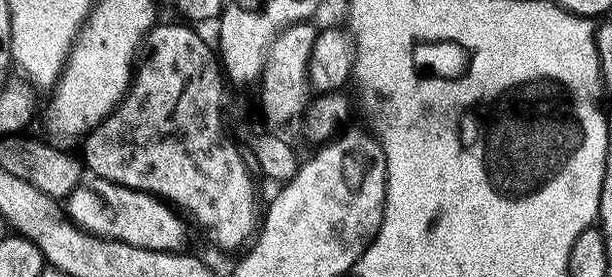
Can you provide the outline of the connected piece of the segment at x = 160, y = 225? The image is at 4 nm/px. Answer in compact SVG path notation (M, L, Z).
M103 178L83 180L68 202L68 217L86 233L104 240L116 240L147 251L177 253L185 250L186 225L183 214L161 197L130 190Z

